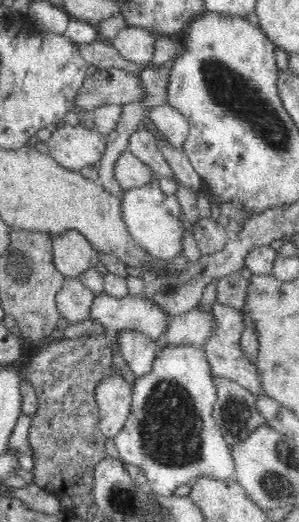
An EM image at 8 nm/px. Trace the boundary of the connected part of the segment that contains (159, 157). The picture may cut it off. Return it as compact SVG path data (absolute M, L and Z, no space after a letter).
M144 122L137 128L136 132L132 132L132 136L128 140L127 150L146 163L160 178L177 180L174 169L168 165L155 136L147 130Z

